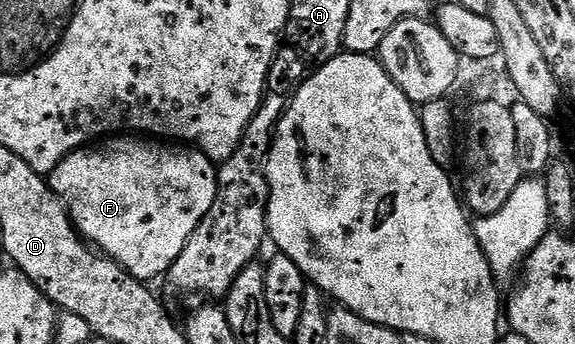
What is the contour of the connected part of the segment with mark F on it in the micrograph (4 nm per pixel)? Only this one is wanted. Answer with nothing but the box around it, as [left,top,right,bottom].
[47,136,218,280]

